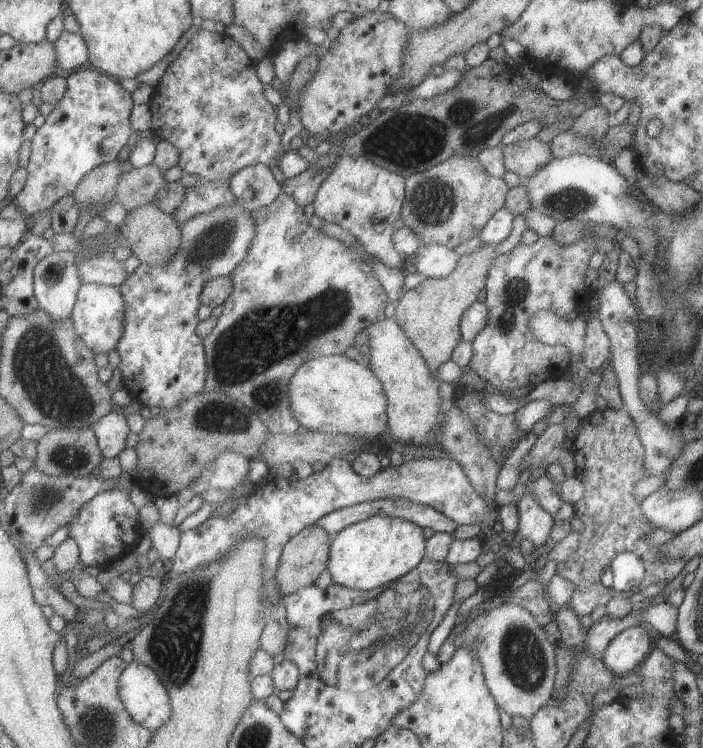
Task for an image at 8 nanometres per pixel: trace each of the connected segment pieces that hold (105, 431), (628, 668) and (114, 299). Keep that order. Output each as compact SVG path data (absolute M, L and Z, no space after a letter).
M112 412L93 426L105 459L117 458L128 447L131 428L123 413Z
M640 625L616 634L603 649L601 660L615 677L628 675L640 666L653 643Z
M82 283L78 301L72 312L72 319L83 340L95 354L118 350L120 340L126 331L126 297L120 287L110 287L99 283Z

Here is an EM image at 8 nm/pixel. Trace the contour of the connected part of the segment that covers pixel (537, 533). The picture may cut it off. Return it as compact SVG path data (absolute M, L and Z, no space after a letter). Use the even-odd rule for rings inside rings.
M523 494L516 502L518 525L517 534L527 537L536 547L545 544L550 537L554 518L547 514L532 495Z

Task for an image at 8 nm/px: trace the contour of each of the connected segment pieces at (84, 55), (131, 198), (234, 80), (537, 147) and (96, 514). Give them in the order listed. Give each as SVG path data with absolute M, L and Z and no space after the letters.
M65 30L54 43L63 75L69 75L90 62L90 48L81 34Z
M153 164L144 167L132 168L128 173L123 173L119 179L119 184L116 188L115 202L120 203L127 212L133 209L144 207L146 204L153 203L156 200L157 193L167 184L163 171Z
M200 29L167 67L156 85L155 94L150 102L154 114L153 135L163 141L167 139L180 150L179 167L183 171L190 175L201 175L207 181L229 182L242 168L257 163L279 167L287 179L301 175L311 164L297 150L283 150L283 138L275 130L277 108L265 98L264 87L257 76L256 61L234 38L225 32L218 34Z
M535 137L519 139L508 145L499 145L499 148L504 167L517 174L521 181L530 177L552 158L549 144L541 143Z
M117 489L99 493L91 502L83 505L75 520L69 525L69 536L79 544L82 562L88 567L109 569L119 556L131 553L144 533L139 525L139 509L126 492Z

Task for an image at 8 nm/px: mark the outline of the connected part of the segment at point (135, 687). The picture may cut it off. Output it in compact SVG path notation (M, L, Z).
M135 658L119 684L127 710L139 724L155 732L171 720L174 714L171 695L154 668Z

